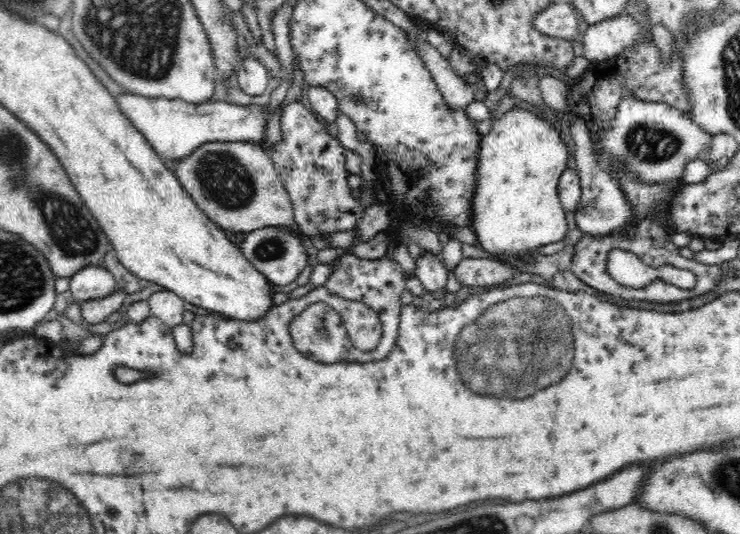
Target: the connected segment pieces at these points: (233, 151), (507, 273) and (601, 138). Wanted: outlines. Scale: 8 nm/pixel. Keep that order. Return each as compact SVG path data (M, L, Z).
M208 142L202 144L199 148L196 148L196 151L192 152L187 158L180 160L166 160L166 164L168 165L168 168L172 170L172 173L176 175L176 179L180 181L180 184L184 187L186 193L192 197L192 201L198 205L200 210L204 211L204 213L210 217L212 222L218 225L218 228L229 232L249 233L258 230L258 228L264 228L264 226L289 226L289 228L296 230L300 237L304 237L304 234L301 234L296 221L294 221L294 213L292 212L290 197L282 184L280 175L275 169L273 160L269 157L269 153L267 153L259 144L256 144L255 142Z
M462 259L453 269L458 282L464 286L504 286L518 270L493 259Z
M632 95L620 101L614 118L602 119L596 127L596 132L590 131L596 163L616 182L625 172L648 185L668 183L681 178L684 166L710 146L710 133L696 125L688 112Z

